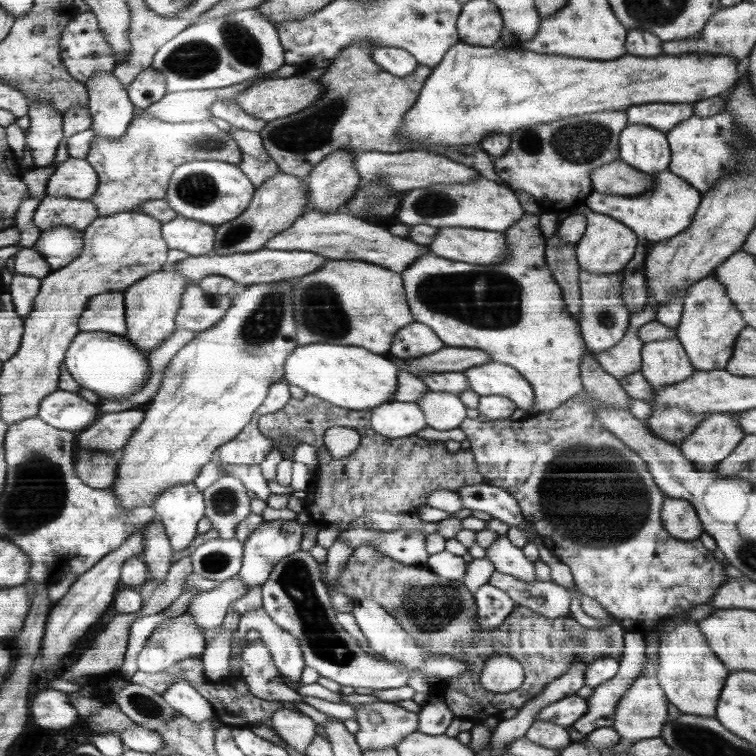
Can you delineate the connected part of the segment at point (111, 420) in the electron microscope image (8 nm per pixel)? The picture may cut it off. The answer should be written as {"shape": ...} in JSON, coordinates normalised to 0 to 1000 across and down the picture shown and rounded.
{"shape":[[[192,540],[135,548],[119,566],[106,571],[103,594],[160,599],[194,554]]]}

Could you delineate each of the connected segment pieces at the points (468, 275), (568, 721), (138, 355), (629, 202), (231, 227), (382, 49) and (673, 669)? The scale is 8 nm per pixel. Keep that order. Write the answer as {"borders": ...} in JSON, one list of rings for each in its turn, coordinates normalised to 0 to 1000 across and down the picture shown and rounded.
{"borders":[[[[693,282],[690,291],[683,292],[676,300],[667,306],[667,312],[671,312],[671,337],[667,344],[663,344],[655,351],[630,352],[616,347],[598,345],[585,339],[577,339],[567,332],[560,336],[552,347],[546,347],[544,352],[534,357],[530,362],[533,368],[533,380],[537,382],[538,398],[544,406],[544,413],[549,419],[549,426],[565,429],[570,435],[579,442],[579,446],[593,459],[614,459],[630,460],[644,466],[648,476],[653,479],[663,479],[664,481],[675,481],[685,488],[702,508],[708,517],[708,534],[701,549],[710,549],[720,544],[729,544],[738,540],[743,533],[749,533],[751,528],[761,526],[767,517],[771,516],[770,488],[769,480],[776,463],[775,452],[770,444],[770,431],[763,427],[763,423],[757,418],[745,396],[745,384],[739,376],[735,376],[734,368],[730,365],[729,356],[724,349],[722,343],[722,316],[717,311],[712,283]]],[[[762,918],[751,919],[717,937],[709,946],[708,954],[730,955],[749,963],[775,946],[778,939],[778,926]]],[[[108,438],[91,460],[87,483],[110,512],[127,519],[134,528],[155,528],[183,519],[198,503],[198,468],[163,443]]],[[[885,224],[865,229],[864,233],[868,235],[868,243],[849,258],[800,258],[783,251],[771,278],[799,283],[804,287],[815,286],[815,291],[825,291],[825,296],[831,296],[831,302],[840,303],[848,315],[854,315],[865,323],[889,316],[898,307],[914,299],[914,294],[919,290],[921,280],[929,270],[930,255],[910,243],[910,239],[892,233]]],[[[374,226],[343,246],[331,274],[316,288],[287,300],[287,316],[283,335],[302,339],[312,333],[336,333],[351,327],[373,306],[385,300],[402,282],[407,270],[405,237],[397,237]]],[[[501,60],[493,63],[491,75],[509,95],[525,102],[536,102],[545,98],[554,85],[550,75],[545,74],[545,70],[526,62]]],[[[905,821],[892,828],[884,839],[873,840],[873,873],[868,882],[873,909],[882,925],[901,943],[944,948],[950,939],[951,925],[955,923],[966,886],[937,852],[935,844],[926,836],[921,823]]]]}

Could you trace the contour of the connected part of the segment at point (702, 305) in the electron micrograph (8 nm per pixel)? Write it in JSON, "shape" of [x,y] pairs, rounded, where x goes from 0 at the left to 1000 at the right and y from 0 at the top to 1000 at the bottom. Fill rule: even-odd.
{"shape":[[[940,362],[910,381],[903,397],[902,415],[893,435],[896,448],[902,452],[919,489],[943,491],[958,489],[971,474],[974,448],[987,433],[988,425],[962,390],[960,380]]]}

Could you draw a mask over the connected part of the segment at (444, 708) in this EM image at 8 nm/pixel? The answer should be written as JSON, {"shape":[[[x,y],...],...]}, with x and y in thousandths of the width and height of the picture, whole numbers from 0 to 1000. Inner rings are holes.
{"shape":[[[569,919],[566,929],[556,938],[553,967],[571,974],[587,972],[601,950],[585,921]]]}

